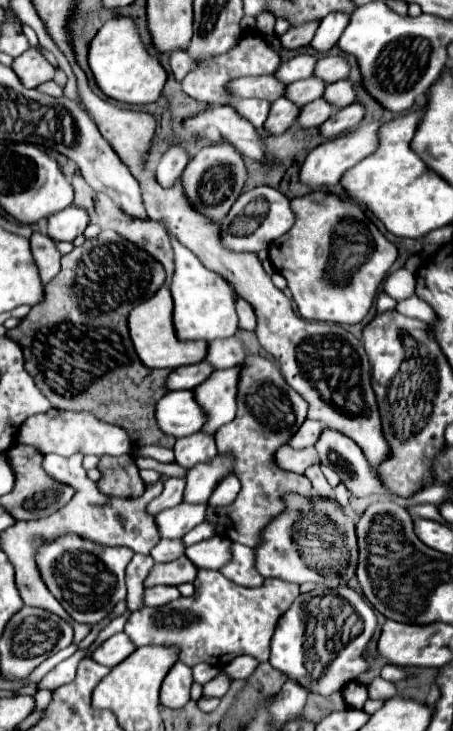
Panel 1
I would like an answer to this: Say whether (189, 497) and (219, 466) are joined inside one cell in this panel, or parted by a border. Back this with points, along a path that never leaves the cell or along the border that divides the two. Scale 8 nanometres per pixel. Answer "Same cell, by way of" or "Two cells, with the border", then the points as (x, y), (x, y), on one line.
Same cell, by way of (206, 483)

